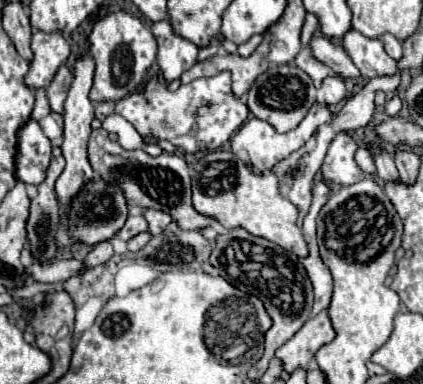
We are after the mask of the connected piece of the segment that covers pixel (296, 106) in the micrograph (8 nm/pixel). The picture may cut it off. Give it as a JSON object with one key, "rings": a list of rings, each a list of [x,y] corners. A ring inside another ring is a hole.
{"rings":[[[290,64],[278,66],[278,74],[274,78],[270,78],[268,74],[264,78],[260,82],[256,82],[256,84],[260,84],[258,88],[248,90],[246,104],[256,118],[270,122],[278,132],[288,132],[288,130],[296,128],[318,98],[322,98],[320,102],[324,102],[324,104],[336,104],[346,96],[346,84],[340,76],[330,76],[322,82],[322,88],[314,88],[310,76],[306,76],[306,72],[302,72],[300,68],[290,66]]]}

